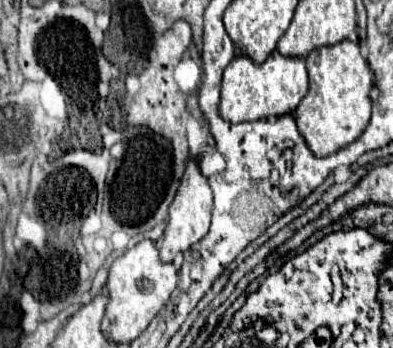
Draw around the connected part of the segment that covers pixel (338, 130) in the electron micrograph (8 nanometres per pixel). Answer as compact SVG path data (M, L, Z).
M341 40L333 46L321 46L311 50L307 56L307 70L309 70L309 92L295 110L297 128L301 136L307 140L307 146L313 150L315 156L329 156L345 148L347 144L355 142L361 136L361 132L367 128L371 118L369 92L373 88L373 72L367 60L361 56L359 42L353 42L353 40Z

